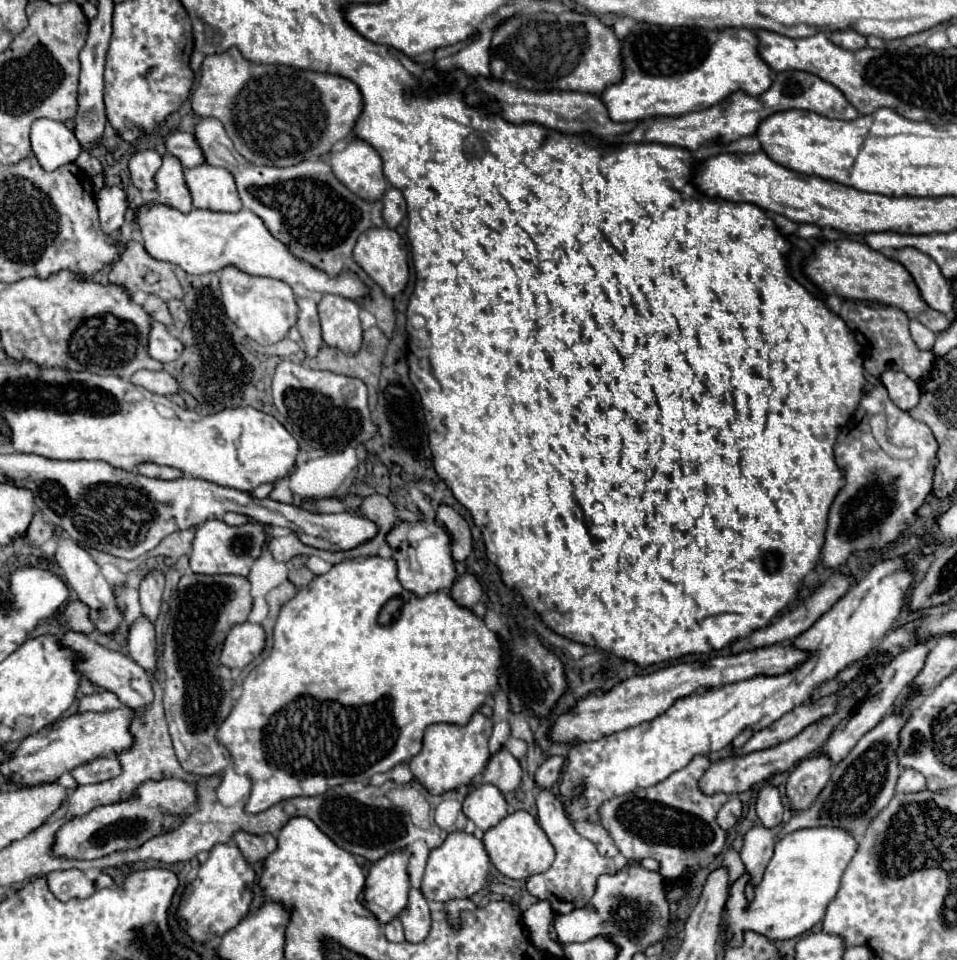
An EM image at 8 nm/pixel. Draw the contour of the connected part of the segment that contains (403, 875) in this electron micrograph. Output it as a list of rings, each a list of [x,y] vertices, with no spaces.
[[[400,849],[372,863],[368,871],[364,905],[378,917],[380,923],[388,923],[390,919],[398,917],[406,907],[410,891],[408,861],[410,855]]]

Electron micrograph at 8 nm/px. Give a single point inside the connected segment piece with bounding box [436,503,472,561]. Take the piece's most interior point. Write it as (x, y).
(446, 517)

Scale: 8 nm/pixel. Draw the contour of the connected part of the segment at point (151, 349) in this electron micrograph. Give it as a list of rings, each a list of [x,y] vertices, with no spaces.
[[[154,321],[150,325],[150,335],[148,335],[148,355],[160,363],[168,363],[178,359],[182,353],[182,343],[168,333],[162,323]]]

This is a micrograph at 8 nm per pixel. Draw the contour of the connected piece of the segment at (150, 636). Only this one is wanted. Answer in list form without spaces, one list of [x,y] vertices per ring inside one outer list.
[[[144,615],[138,617],[130,627],[128,653],[142,669],[150,671],[156,667],[156,631],[154,623]]]

